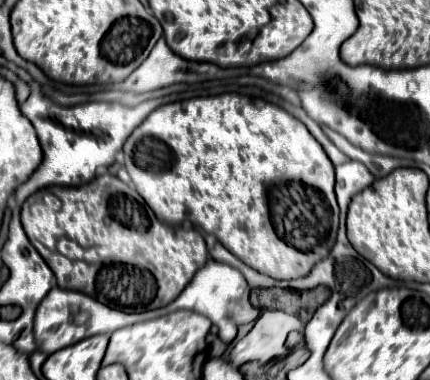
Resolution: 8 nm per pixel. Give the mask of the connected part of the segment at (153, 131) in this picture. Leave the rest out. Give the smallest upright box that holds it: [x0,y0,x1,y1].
[123,93,339,279]

